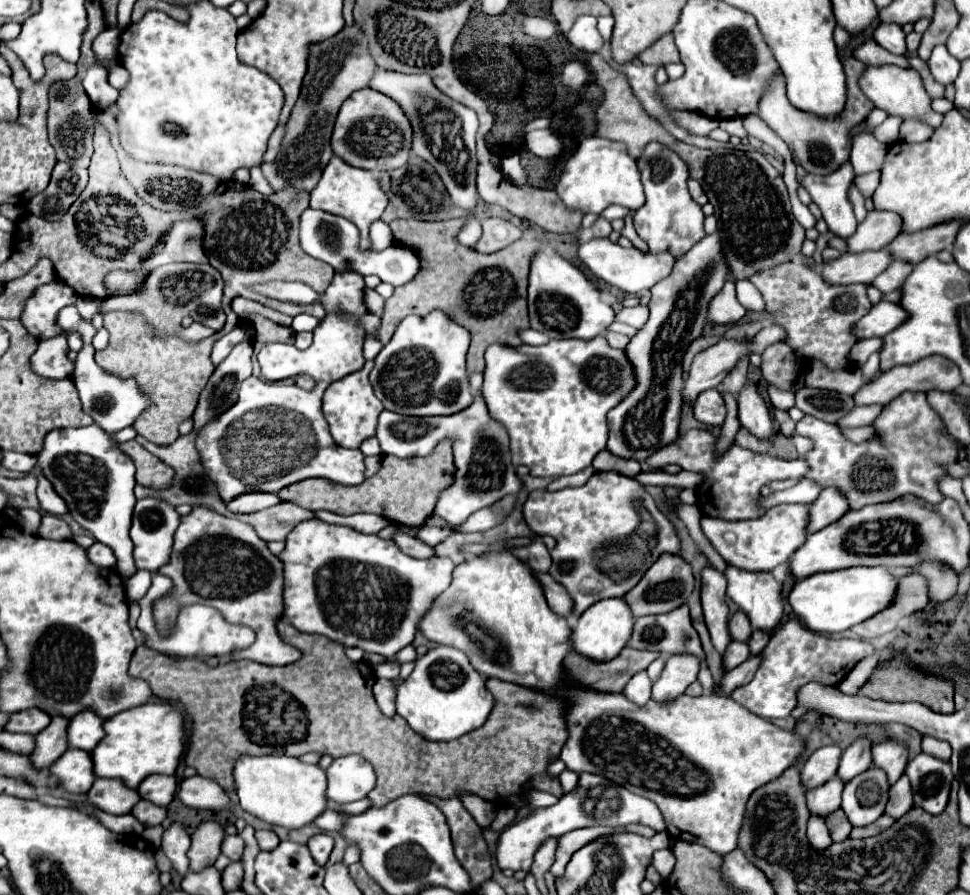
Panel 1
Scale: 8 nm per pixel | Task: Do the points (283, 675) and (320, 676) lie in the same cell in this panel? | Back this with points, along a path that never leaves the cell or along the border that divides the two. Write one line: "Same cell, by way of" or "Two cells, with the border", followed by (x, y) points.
Same cell, by way of (302, 677)

